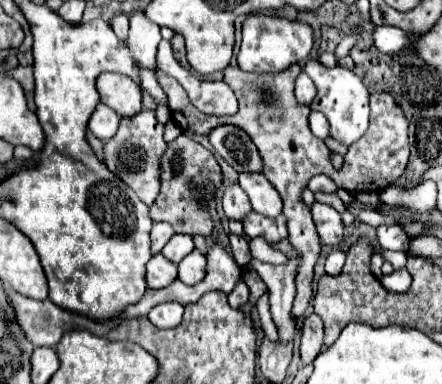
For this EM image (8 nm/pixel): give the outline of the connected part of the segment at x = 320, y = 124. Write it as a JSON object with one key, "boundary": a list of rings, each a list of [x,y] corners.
{"boundary":[[[316,110],[310,112],[310,128],[312,128],[314,136],[318,136],[320,140],[328,138],[328,120],[320,112],[316,112]]]}

